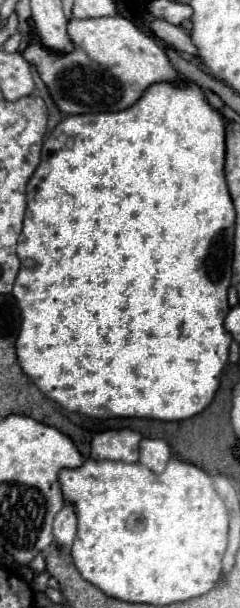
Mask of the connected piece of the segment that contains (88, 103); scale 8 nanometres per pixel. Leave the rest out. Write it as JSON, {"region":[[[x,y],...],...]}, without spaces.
{"region":[[[124,16],[88,20],[74,18],[68,22],[68,34],[76,44],[74,52],[70,54],[50,52],[42,48],[38,42],[28,46],[22,54],[30,64],[38,68],[54,102],[64,114],[120,112],[138,102],[138,98],[152,84],[184,84],[184,78],[172,68],[164,48]]]}

